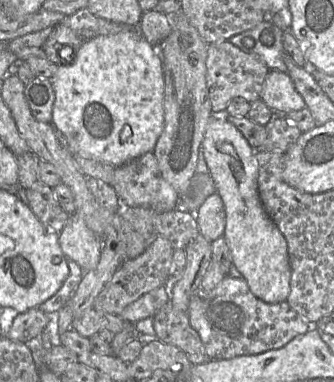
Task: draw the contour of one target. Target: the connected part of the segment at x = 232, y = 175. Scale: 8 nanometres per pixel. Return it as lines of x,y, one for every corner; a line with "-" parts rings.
212,115
206,127
202,148
216,191
224,202
226,227
223,237
229,246
234,266
244,276
251,292
260,300
271,304
287,300
291,281
288,243
261,202
256,150
233,124

